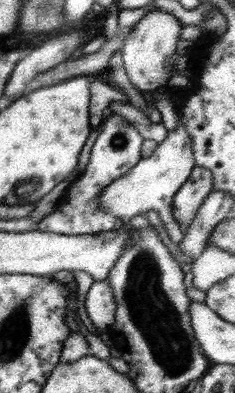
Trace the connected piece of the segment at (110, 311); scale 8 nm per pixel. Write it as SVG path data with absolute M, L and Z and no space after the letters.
M109 279L94 281L86 294L85 310L99 333L109 330L115 323L116 302Z

